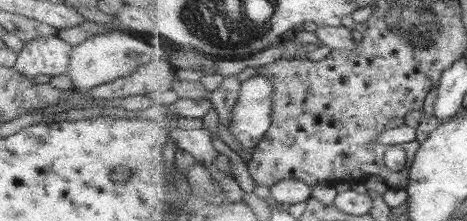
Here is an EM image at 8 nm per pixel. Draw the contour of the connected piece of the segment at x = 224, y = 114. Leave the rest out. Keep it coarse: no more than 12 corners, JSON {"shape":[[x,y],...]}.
{"shape":[[224,78],[210,95],[223,125],[232,132],[243,83]]}

